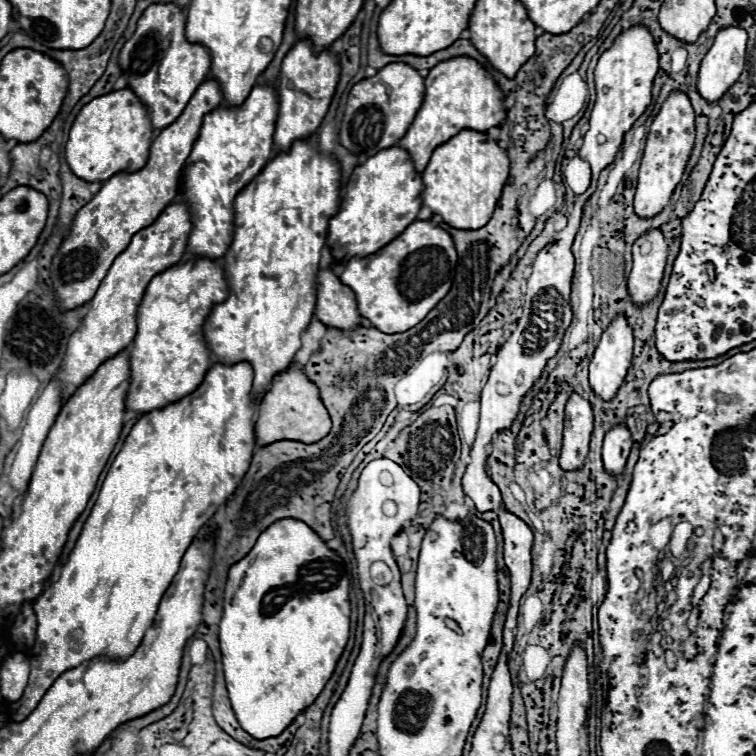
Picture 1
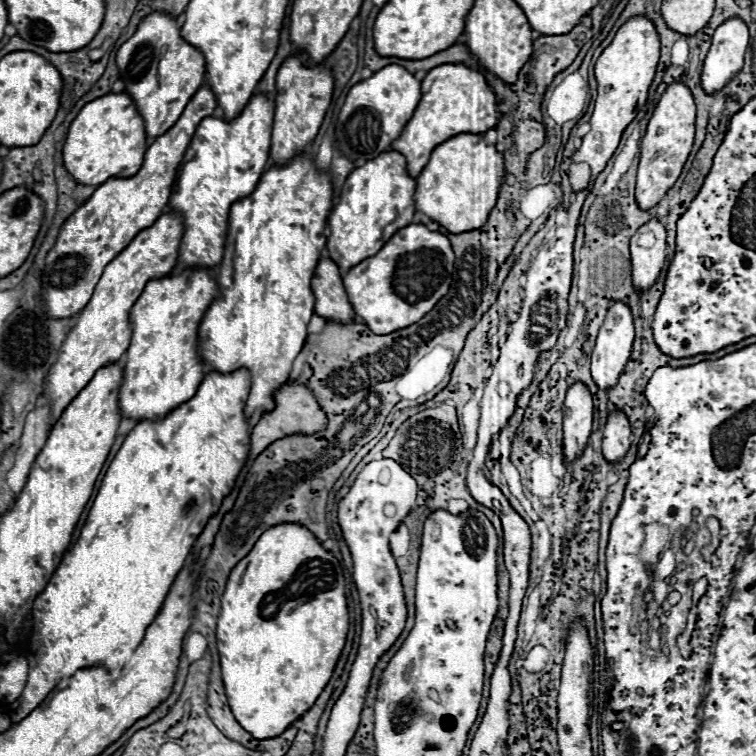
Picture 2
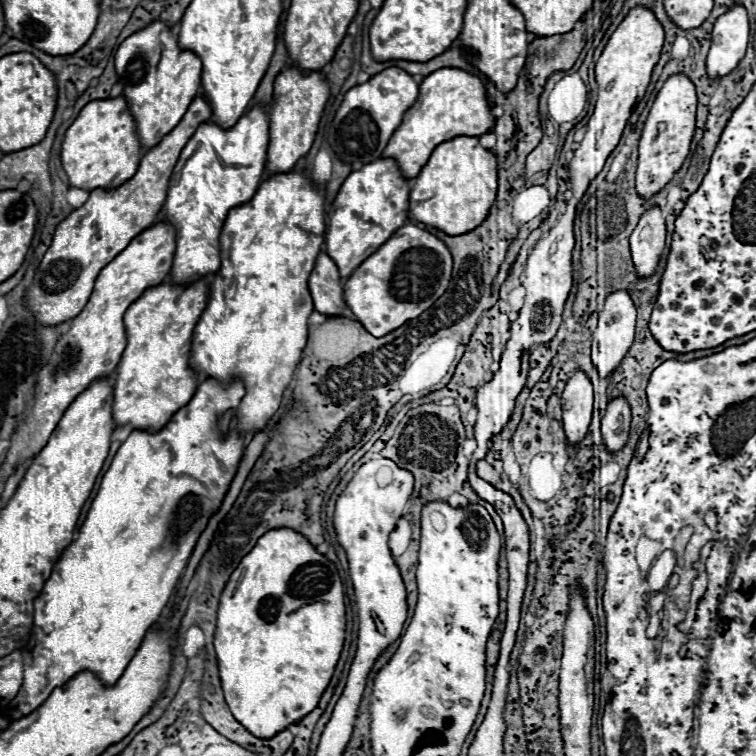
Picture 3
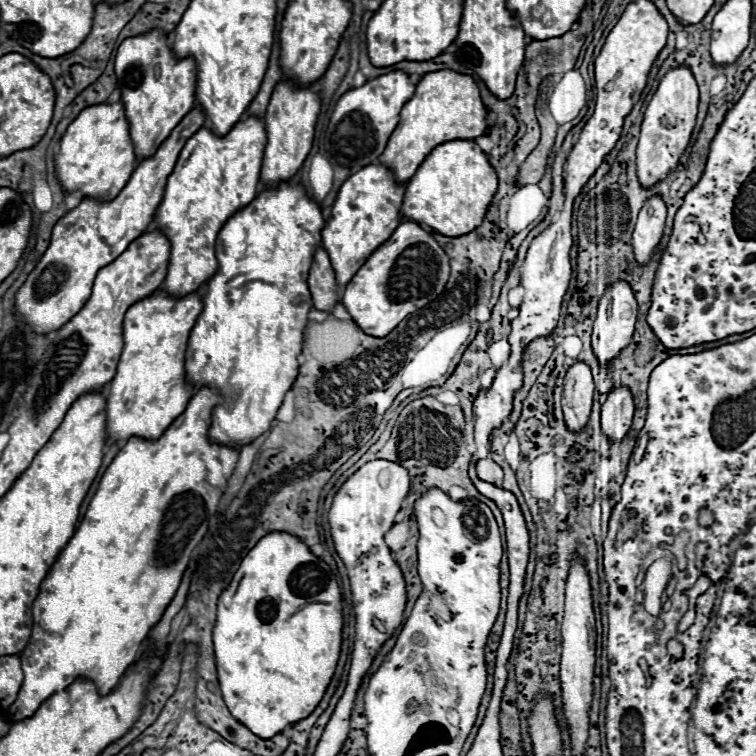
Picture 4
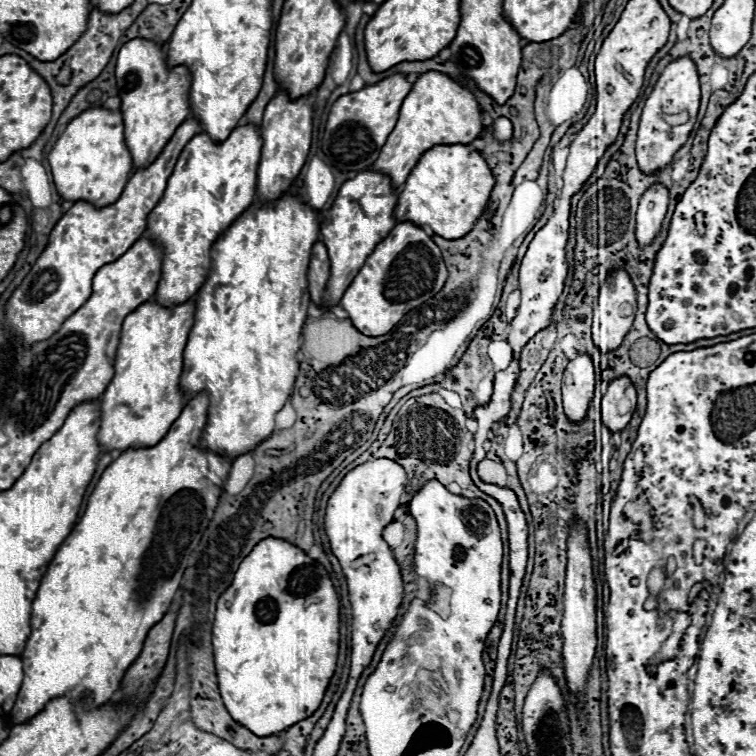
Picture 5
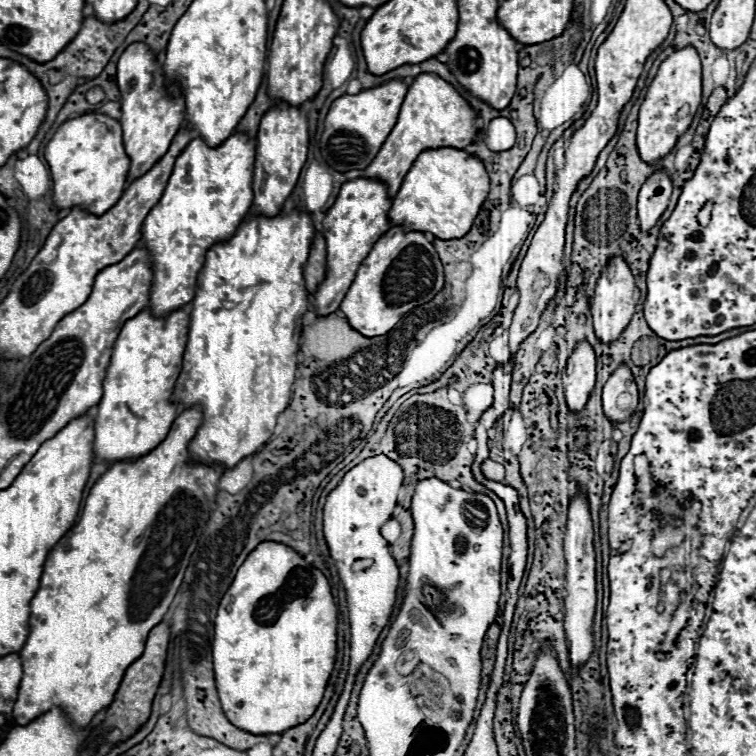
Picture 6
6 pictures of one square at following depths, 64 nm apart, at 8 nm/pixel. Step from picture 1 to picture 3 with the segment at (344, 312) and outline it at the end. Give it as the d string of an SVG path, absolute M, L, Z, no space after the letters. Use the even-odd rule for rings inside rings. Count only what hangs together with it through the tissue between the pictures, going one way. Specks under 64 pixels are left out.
M320 252L318 260L316 260L308 286L310 286L312 298L314 298L314 308L320 314L340 316L346 310L344 290L342 290L342 280L340 280L338 268L330 260L330 256L326 256L324 252Z

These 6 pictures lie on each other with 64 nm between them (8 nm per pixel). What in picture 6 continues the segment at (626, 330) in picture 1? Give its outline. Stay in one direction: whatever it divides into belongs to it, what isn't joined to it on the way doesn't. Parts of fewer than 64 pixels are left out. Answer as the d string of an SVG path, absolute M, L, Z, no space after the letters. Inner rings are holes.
M618 256L618 258L612 258L608 262L608 266L604 268L602 276L598 278L598 286L596 286L596 292L594 292L594 298L592 298L592 316L594 316L594 332L596 332L596 338L602 342L602 344L610 344L610 342L616 342L622 334L622 330L626 330L626 326L630 324L630 318L636 310L636 302L634 302L634 278L630 274L630 268L628 264Z

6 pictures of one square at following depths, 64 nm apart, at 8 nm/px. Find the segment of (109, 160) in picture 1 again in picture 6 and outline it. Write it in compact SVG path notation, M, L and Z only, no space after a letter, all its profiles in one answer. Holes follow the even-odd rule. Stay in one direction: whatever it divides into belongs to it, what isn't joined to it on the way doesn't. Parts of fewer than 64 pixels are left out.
M100 112L72 118L58 128L48 142L44 156L54 182L52 202L58 208L80 206L90 214L100 216L120 200L126 186L130 158L124 152L122 126L118 120Z

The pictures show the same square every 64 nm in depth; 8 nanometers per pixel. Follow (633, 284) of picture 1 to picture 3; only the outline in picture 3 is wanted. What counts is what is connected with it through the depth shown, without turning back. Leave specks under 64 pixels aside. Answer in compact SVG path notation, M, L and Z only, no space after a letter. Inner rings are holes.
M650 208L638 222L630 236L630 250L636 274L640 278L650 278L656 272L660 256L664 252L666 224L660 208Z

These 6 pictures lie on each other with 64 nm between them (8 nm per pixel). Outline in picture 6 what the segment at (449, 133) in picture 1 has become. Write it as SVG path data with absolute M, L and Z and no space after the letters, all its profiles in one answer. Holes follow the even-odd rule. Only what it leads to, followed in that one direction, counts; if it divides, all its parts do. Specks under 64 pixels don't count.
M420 74L420 76L416 76L414 84L408 88L408 94L402 102L400 116L398 116L394 130L382 144L382 148L380 148L378 156L372 160L372 164L366 170L362 170L362 176L378 178L378 180L386 182L388 194L396 196L406 172L412 168L414 160L424 150L464 148L464 146L472 144L476 134L478 134L476 112L468 104L468 100L464 96L460 96L452 84L438 78L438 74Z

